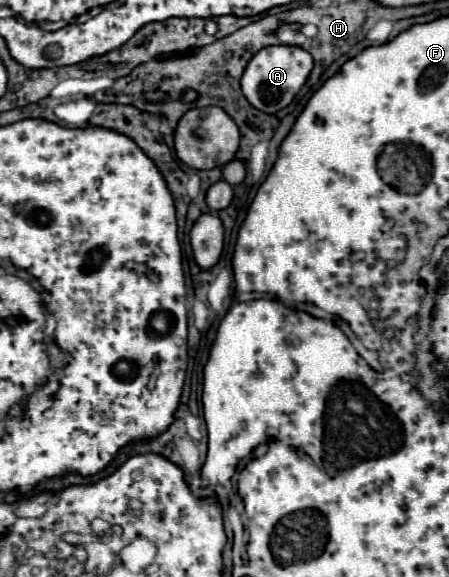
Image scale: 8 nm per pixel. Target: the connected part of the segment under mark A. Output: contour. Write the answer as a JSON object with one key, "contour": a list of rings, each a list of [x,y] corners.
{"contour":[[[288,45],[266,47],[266,49],[260,49],[248,61],[244,75],[240,79],[242,93],[256,109],[264,113],[276,113],[286,105],[290,105],[290,101],[296,97],[300,87],[306,83],[310,71],[312,71],[312,55],[302,47],[288,47]]]}

